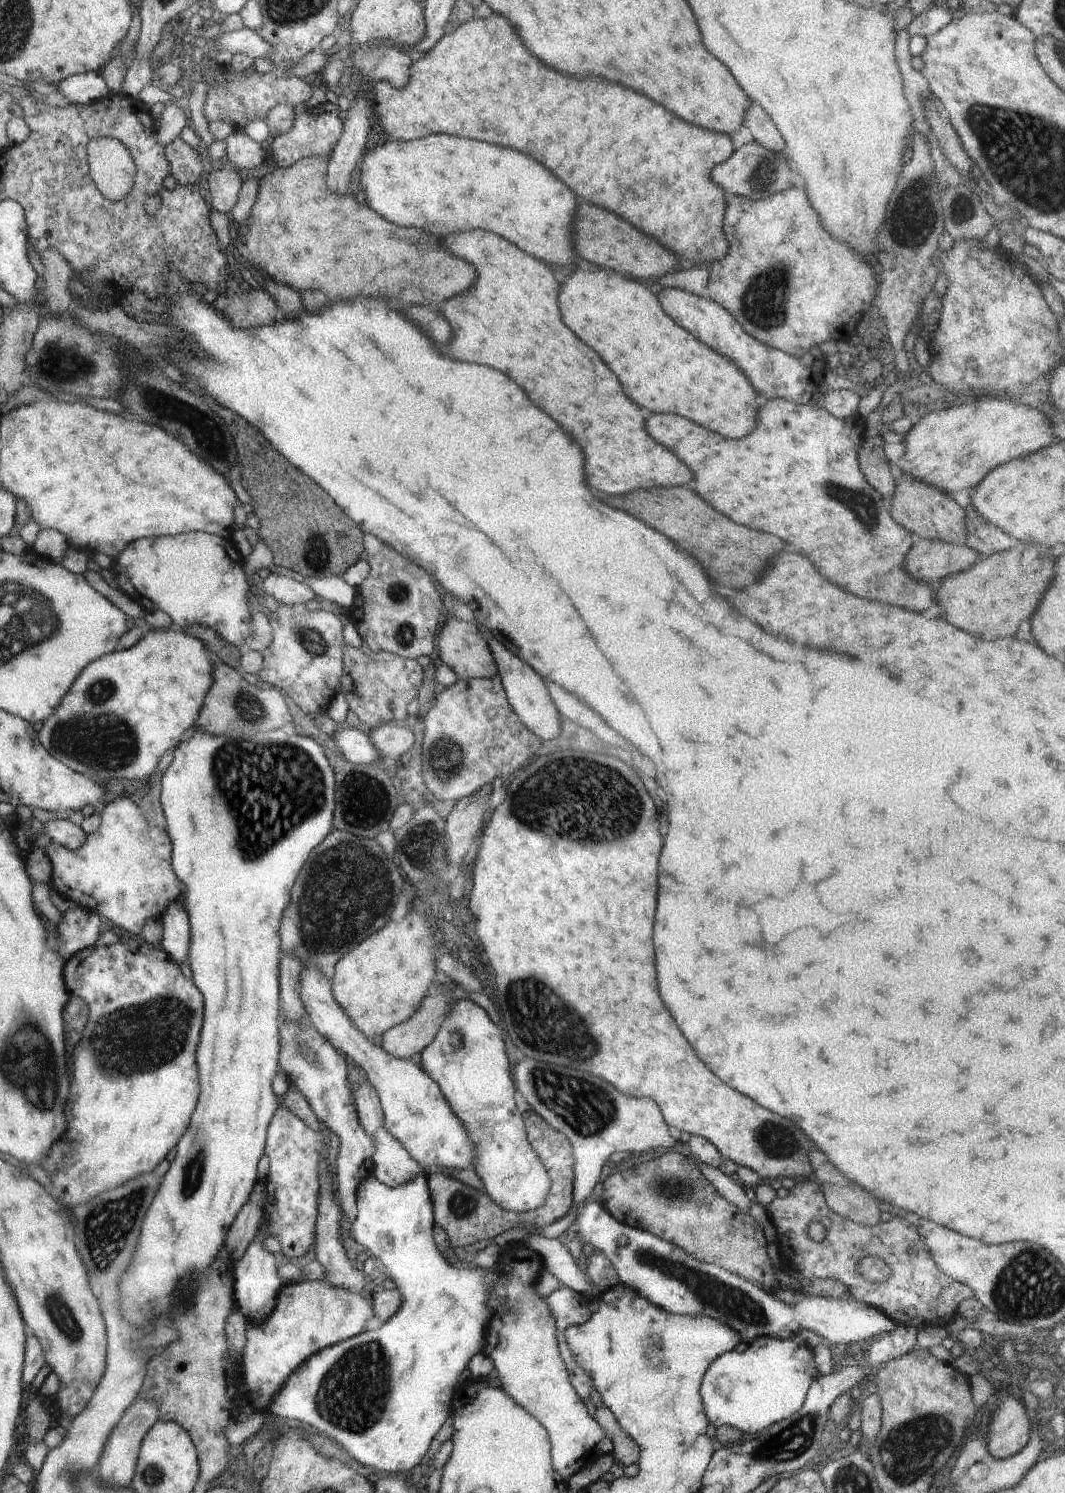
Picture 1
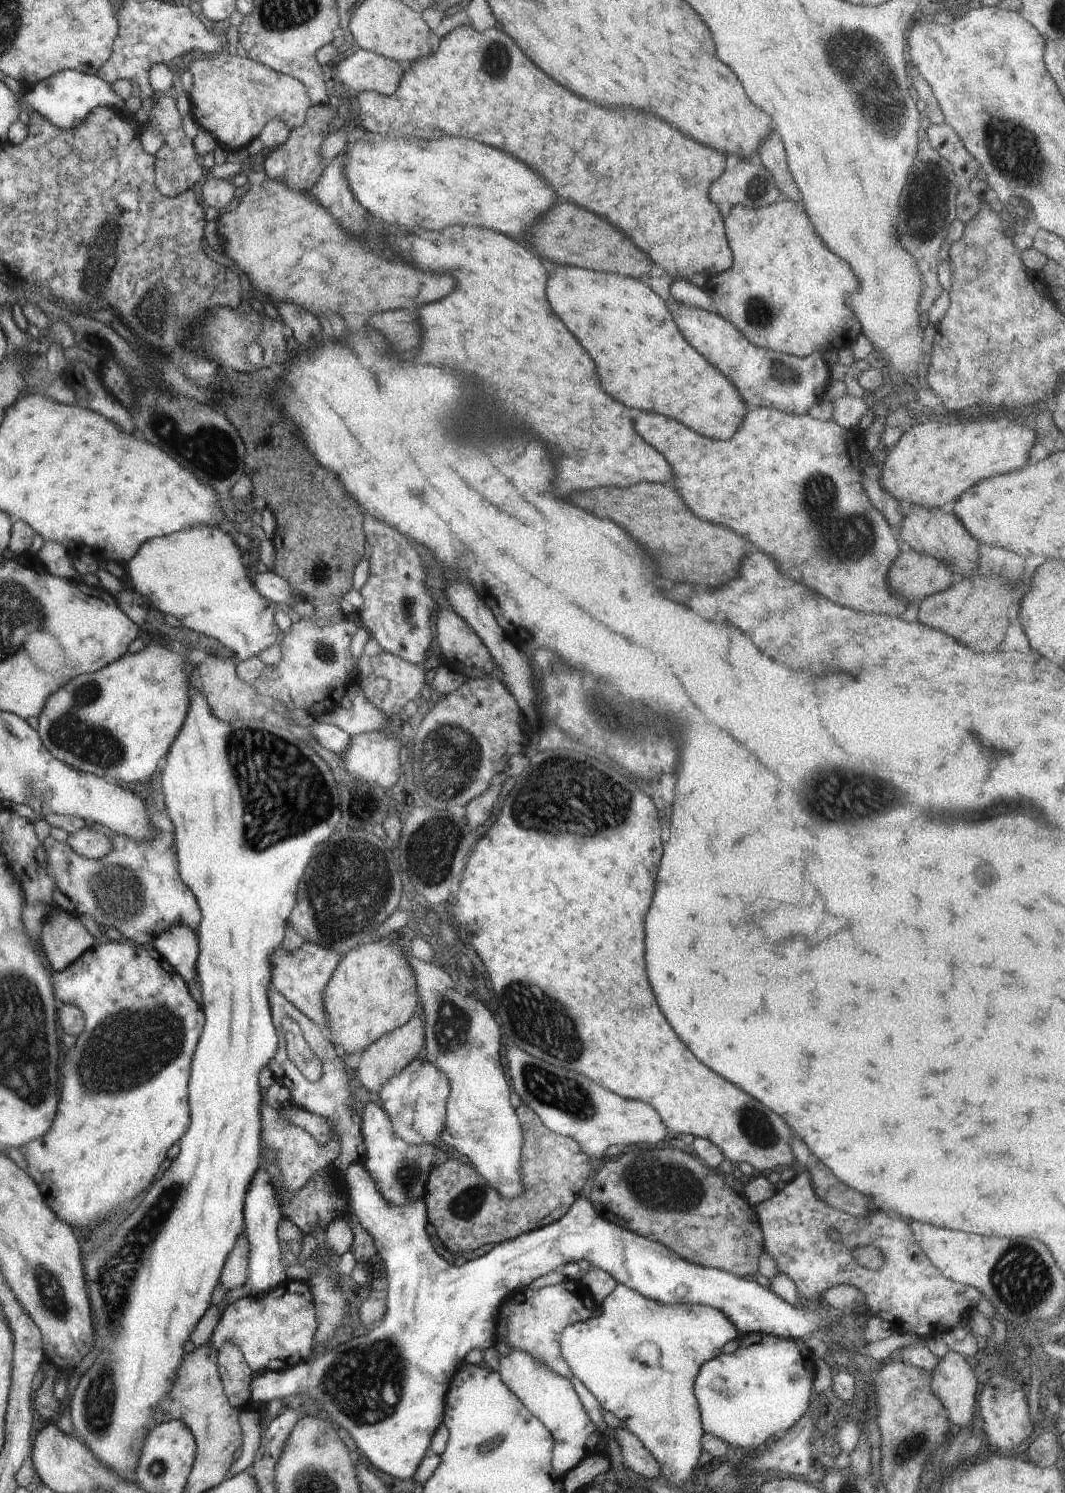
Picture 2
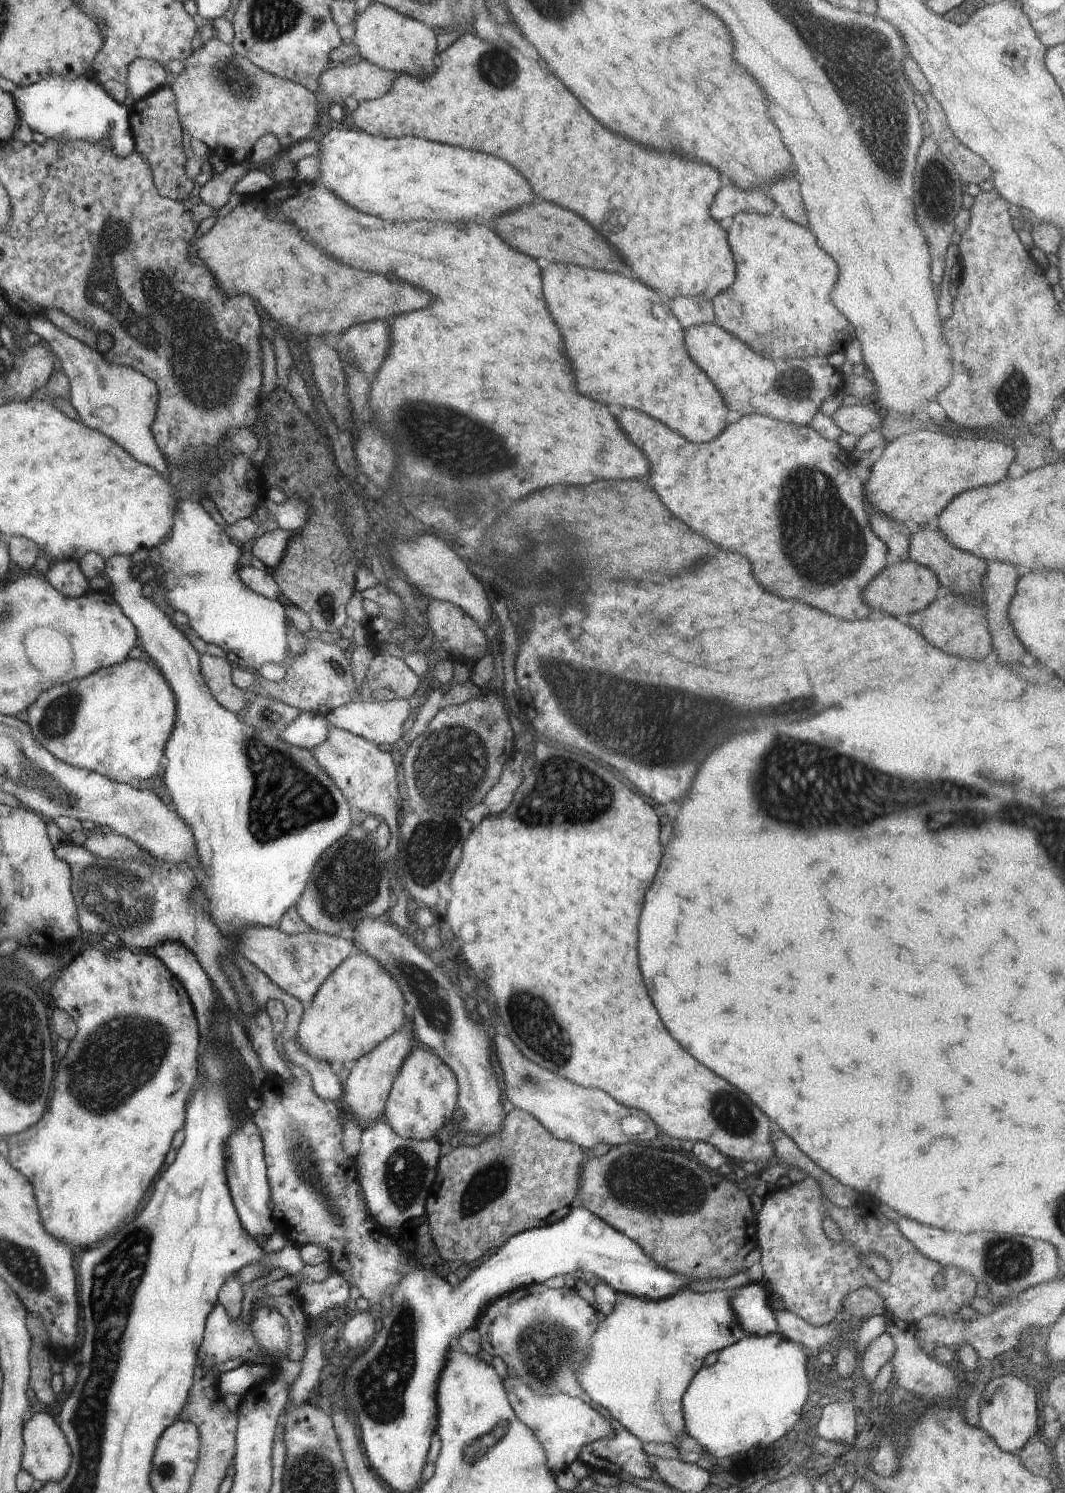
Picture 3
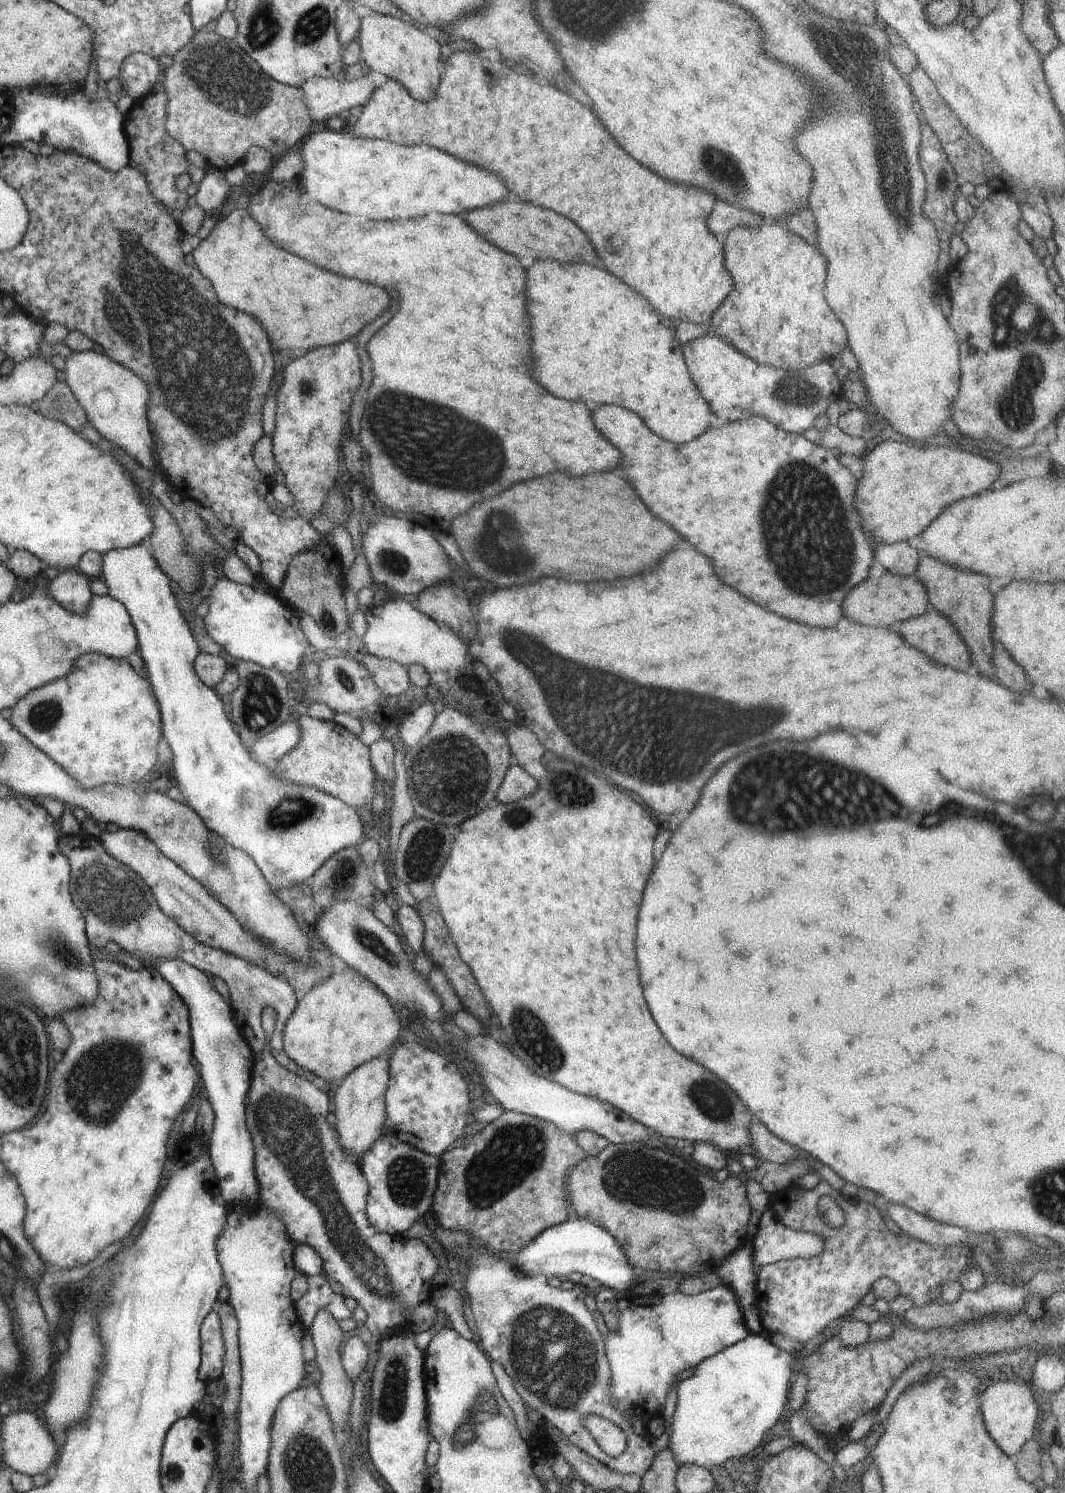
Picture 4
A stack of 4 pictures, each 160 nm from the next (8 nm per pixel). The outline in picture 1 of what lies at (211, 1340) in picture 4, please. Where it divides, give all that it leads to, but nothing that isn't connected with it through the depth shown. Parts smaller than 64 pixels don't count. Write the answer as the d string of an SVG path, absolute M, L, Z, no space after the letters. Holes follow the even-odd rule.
M323 1280L286 1283L278 1291L274 1310L262 1325L247 1320L244 1384L256 1411L267 1410L274 1394L308 1357L362 1333L373 1314L373 1304L359 1294L333 1287Z

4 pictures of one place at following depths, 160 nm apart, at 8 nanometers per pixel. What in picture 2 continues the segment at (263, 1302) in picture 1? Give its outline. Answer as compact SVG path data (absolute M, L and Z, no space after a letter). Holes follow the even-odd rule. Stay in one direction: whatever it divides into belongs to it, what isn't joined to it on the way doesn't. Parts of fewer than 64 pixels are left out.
M263 1165L256 1169L247 1188L244 1197L244 1234L249 1240L249 1263L247 1274L248 1295L261 1297L269 1293L273 1288L285 1282L287 1279L284 1273L282 1262L280 1262L280 1239L277 1235L278 1222L282 1220L281 1202L276 1190L276 1185Z

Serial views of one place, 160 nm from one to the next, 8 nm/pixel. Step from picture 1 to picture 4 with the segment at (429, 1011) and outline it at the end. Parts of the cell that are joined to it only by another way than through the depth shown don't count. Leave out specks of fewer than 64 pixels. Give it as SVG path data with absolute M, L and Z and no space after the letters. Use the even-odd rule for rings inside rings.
M389 1054L370 1059L340 1080L334 1096L334 1130L338 1133L340 1146L348 1155L353 1155L359 1161L360 1157L383 1136L383 1130L388 1126L384 1098L390 1078L388 1071Z

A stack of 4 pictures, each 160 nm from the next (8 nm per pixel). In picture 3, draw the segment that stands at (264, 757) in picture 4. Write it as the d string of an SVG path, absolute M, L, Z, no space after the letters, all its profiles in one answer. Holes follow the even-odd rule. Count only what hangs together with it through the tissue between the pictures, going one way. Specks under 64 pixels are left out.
M304 711L277 736L293 747L310 750L326 740L327 724L323 715Z

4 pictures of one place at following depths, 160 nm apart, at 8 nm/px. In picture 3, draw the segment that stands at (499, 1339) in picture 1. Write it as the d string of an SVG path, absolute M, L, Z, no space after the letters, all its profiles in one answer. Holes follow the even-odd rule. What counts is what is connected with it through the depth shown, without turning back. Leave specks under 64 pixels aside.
M517 1375L506 1376L503 1385L514 1412L517 1417L538 1436L542 1442L542 1448L546 1450L546 1462L548 1470L553 1474L568 1468L574 1460L578 1460L581 1448L594 1441L610 1439L613 1436L613 1428L607 1420L604 1420L591 1406L588 1406L581 1398L571 1397L564 1393L551 1395L550 1397L538 1396L529 1385L525 1385Z

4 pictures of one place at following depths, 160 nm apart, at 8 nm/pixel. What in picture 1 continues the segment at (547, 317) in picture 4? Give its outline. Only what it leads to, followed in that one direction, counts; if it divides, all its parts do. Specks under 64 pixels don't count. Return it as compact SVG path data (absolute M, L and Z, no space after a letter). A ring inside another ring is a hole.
M575 267L569 271L568 280L562 284L558 296L562 322L574 330L574 334L582 338L592 350L598 352L598 356L620 380L624 394L638 406L644 406L650 412L670 412L684 416L726 438L744 438L750 434L756 426L756 406L762 404L761 397L756 394L750 381L730 360L676 326L662 312L656 296L646 286L647 282L625 278L610 269L602 268L592 272Z

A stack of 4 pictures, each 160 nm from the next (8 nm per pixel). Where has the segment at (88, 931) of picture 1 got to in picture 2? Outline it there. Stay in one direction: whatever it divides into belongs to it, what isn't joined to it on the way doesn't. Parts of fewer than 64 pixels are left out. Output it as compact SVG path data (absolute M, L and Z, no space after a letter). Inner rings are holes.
M56 906L45 920L41 940L44 956L50 958L50 966L56 972L68 968L93 943L82 919Z

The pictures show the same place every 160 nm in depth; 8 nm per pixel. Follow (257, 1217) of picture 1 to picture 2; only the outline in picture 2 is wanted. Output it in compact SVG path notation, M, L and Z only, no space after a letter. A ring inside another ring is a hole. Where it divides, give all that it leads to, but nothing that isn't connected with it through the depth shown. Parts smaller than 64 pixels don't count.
M243 1234L238 1237L235 1247L226 1257L219 1282L228 1291L247 1284L249 1263L249 1240Z

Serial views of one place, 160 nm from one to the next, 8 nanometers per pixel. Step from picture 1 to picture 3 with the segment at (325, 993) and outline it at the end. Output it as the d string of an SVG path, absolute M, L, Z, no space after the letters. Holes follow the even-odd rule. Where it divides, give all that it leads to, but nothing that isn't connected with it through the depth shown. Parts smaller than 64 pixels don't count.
M251 926L246 927L237 938L237 952L304 1005L309 1004L319 986L342 962L359 952L354 943L344 936L326 934L316 929L289 935L279 928ZM416 1044L402 1061L398 1076L392 1083L385 1104L383 1119L392 1130L405 1139L426 1140L434 1138L450 1121L457 1108L459 1086L454 1071L423 1045Z

